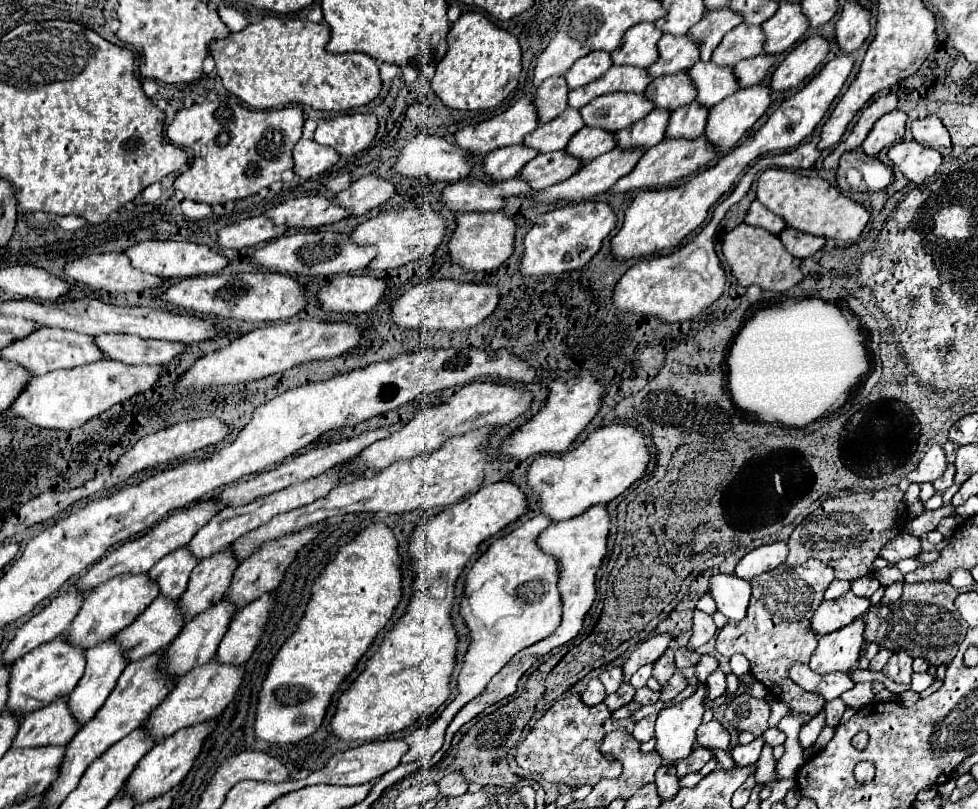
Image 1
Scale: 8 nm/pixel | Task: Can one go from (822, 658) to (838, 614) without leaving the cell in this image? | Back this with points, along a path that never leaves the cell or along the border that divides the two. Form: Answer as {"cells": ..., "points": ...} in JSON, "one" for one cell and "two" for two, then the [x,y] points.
{"cells":"two","points":[[819,637],[824,636],[824,634],[835,632],[840,628],[845,628],[854,620],[863,617]]}

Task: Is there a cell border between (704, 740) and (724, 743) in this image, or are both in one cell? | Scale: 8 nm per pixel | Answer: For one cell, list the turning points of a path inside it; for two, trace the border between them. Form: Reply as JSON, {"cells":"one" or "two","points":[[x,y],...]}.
{"cells":"one","points":[[713,739]]}

